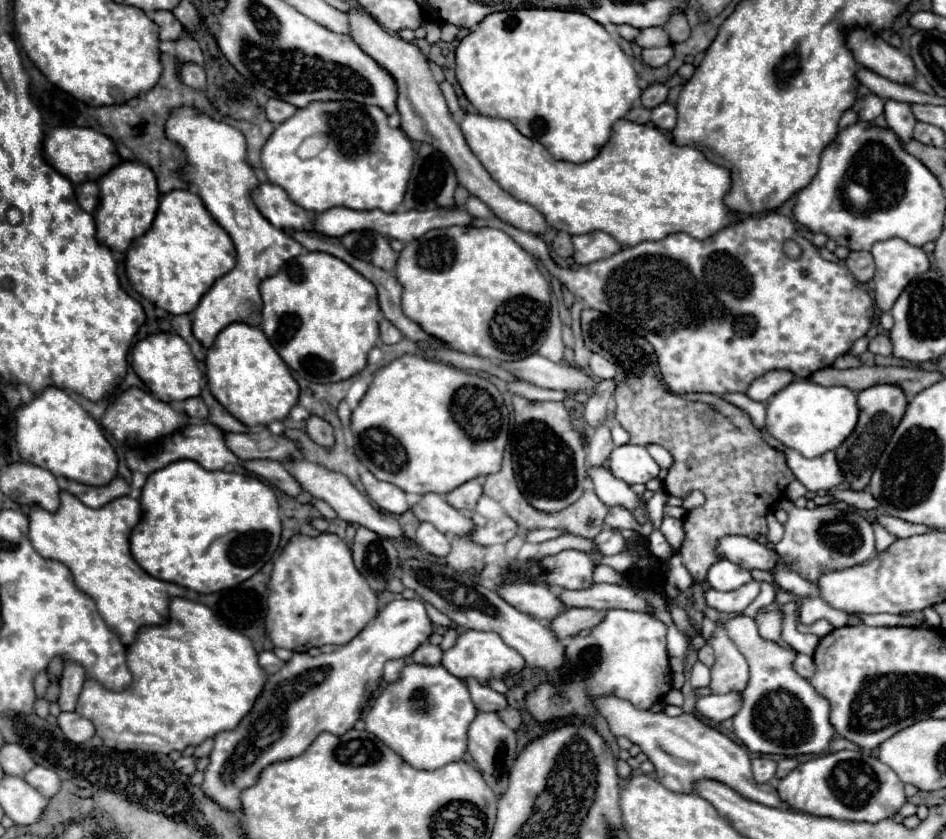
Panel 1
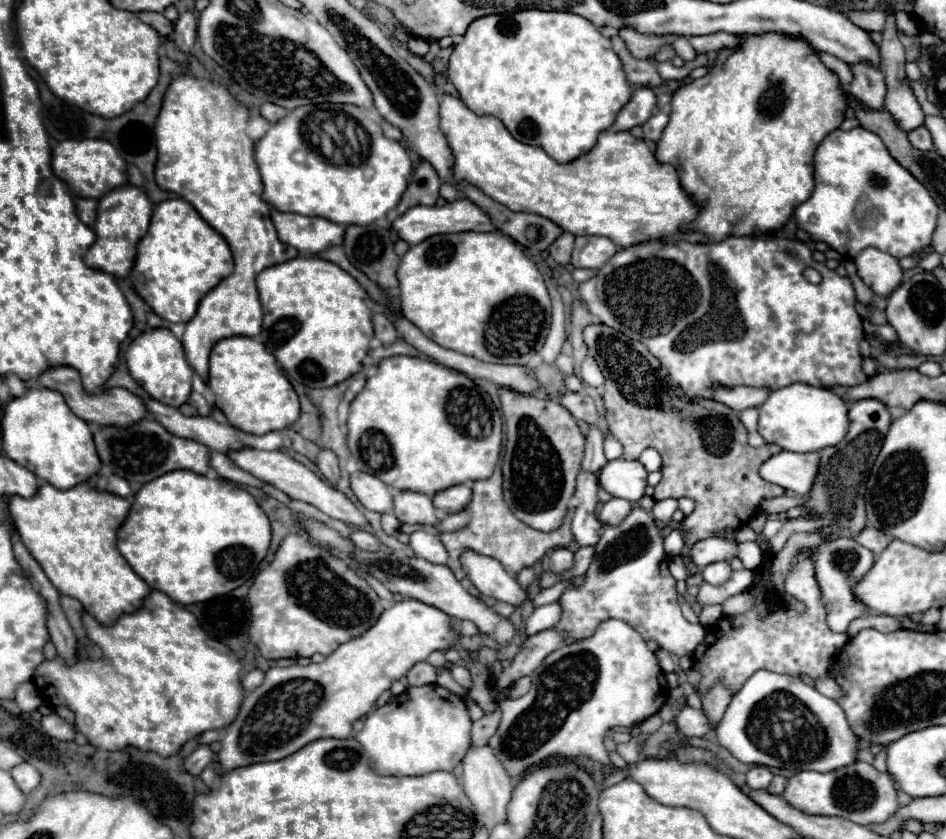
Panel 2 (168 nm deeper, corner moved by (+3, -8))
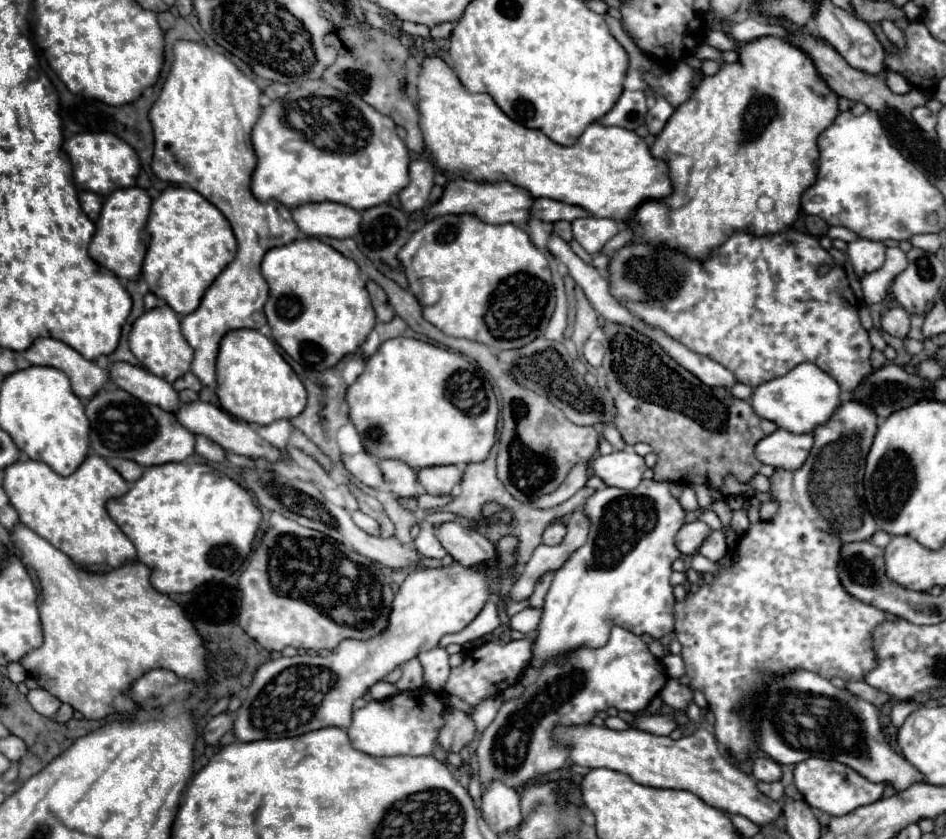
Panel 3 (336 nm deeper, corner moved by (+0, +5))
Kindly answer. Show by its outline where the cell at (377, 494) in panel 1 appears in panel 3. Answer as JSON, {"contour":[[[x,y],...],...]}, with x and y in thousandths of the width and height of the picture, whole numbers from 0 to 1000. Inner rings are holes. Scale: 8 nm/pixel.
{"contour":[[[377,540],[377,542],[363,542],[360,545],[367,561],[379,571],[382,576],[386,576],[388,580],[394,580],[394,583],[401,583],[405,578],[405,566],[403,566],[403,559],[399,557],[399,549],[390,542],[390,540]]]}

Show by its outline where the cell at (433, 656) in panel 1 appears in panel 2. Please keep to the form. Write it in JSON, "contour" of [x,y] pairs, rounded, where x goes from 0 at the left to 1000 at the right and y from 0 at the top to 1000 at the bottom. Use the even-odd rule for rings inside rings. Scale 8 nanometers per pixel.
{"contour":[[[442,789],[433,801],[431,801],[431,818],[448,818],[448,815],[459,815],[461,813],[461,799],[450,791],[450,789]]]}

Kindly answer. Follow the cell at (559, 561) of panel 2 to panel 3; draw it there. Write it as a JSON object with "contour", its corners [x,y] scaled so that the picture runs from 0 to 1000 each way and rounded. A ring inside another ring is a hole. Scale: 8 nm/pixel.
{"contour":[[[582,623],[574,635],[574,647],[576,650],[591,650],[597,642],[597,635],[599,635],[599,631],[595,623]]]}

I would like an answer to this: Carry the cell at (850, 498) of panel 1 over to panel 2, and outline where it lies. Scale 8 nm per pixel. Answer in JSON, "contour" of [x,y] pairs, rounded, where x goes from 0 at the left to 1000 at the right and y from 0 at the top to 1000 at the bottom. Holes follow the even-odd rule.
{"contour":[[[820,591],[820,594],[812,594],[805,596],[801,603],[801,610],[810,610],[810,613],[827,613],[833,605],[839,605],[844,601],[848,601],[850,594],[846,591]]]}

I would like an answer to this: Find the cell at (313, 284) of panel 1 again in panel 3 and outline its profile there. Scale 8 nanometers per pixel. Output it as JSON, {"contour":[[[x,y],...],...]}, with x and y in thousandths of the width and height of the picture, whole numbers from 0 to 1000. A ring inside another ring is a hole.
{"contour":[[[312,285],[305,292],[286,297],[278,306],[276,325],[284,340],[280,375],[282,387],[286,390],[286,399],[310,430],[325,440],[344,442],[354,437],[365,423],[373,423],[396,390],[396,371],[392,366],[379,316],[337,285]]]}

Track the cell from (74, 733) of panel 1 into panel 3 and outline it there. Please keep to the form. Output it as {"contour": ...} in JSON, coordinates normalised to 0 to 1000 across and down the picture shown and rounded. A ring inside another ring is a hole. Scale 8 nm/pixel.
{"contour":[[[33,821],[31,828],[29,828],[33,843],[41,850],[41,852],[48,852],[48,855],[56,855],[60,852],[62,843],[64,843],[64,836],[60,831],[56,831],[54,826],[50,826],[48,821]]]}

